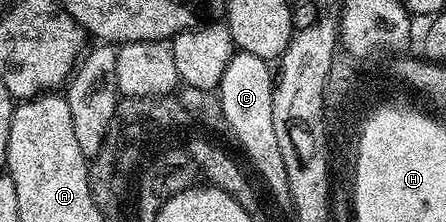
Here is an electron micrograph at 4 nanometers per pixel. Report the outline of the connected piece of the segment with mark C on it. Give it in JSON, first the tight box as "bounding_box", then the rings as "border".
{"bounding_box":[216,52,291,203],"border":[[[235,52],[234,58],[224,67],[222,81],[216,90],[222,99],[222,110],[230,124],[233,140],[242,144],[254,169],[266,180],[266,185],[283,203],[289,202],[291,190],[284,171],[284,159],[280,159],[280,143],[276,143],[276,127],[272,127],[272,99],[274,81],[267,58],[251,53]]]}

